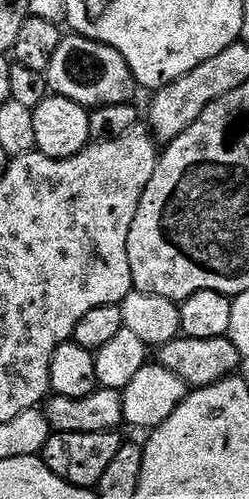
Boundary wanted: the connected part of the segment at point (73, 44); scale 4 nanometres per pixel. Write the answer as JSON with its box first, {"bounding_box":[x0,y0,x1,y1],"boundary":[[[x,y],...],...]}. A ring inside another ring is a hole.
{"bounding_box":[47,34,137,110],"boundary":[[[67,34],[62,37],[60,45],[57,46],[57,54],[53,54],[53,62],[47,67],[47,87],[56,97],[72,104],[81,104],[88,110],[96,108],[111,107],[114,104],[126,104],[132,99],[130,97],[137,92],[137,85],[125,58],[117,54],[109,46],[105,46],[96,40],[90,40],[78,34]]]}

